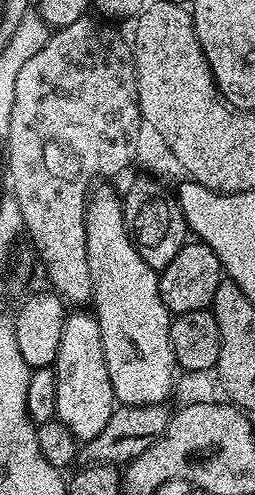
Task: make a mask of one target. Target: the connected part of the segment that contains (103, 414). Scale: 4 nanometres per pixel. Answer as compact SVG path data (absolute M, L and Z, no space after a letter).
M78 309L67 314L64 333L60 333L60 349L53 363L56 377L56 417L80 441L89 441L108 425L116 400L112 381L108 377L108 365L104 361L104 345L100 341L100 325L93 314Z

